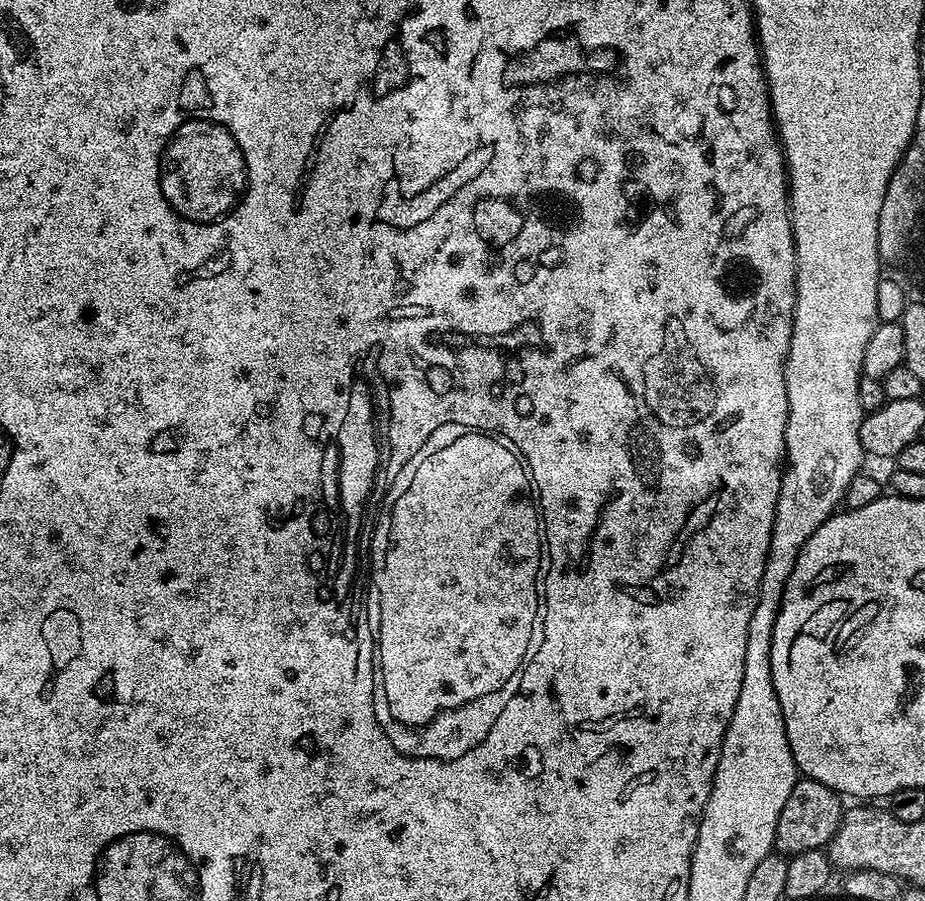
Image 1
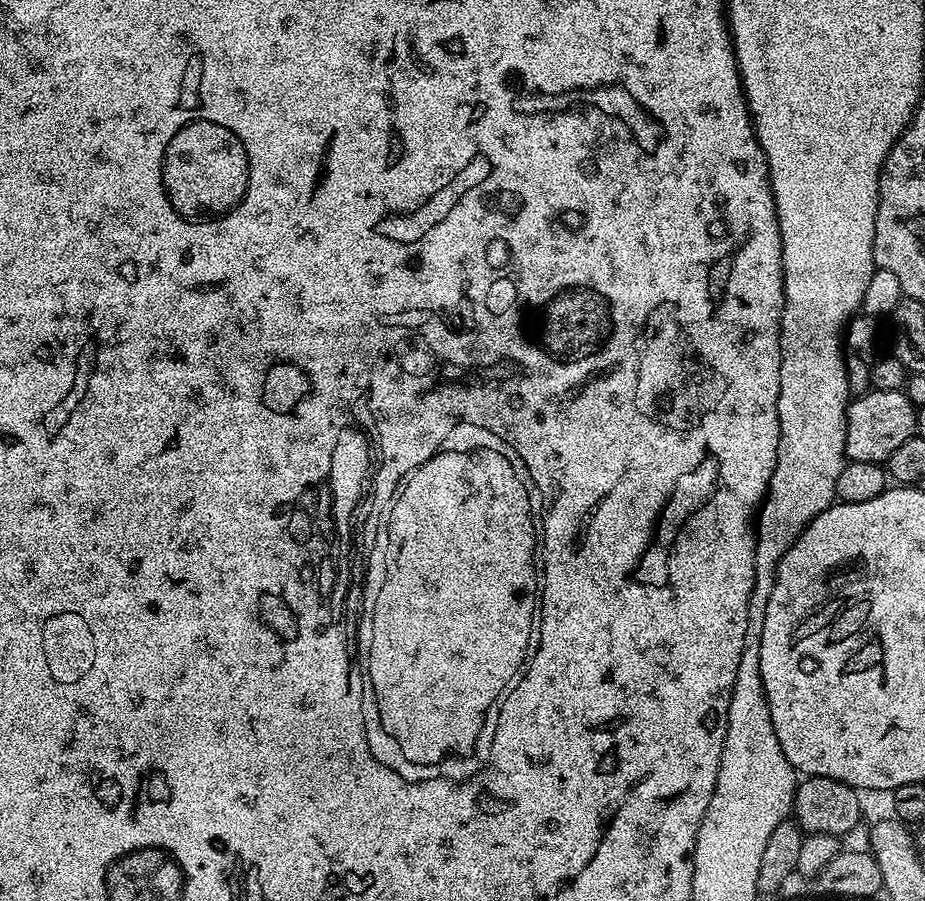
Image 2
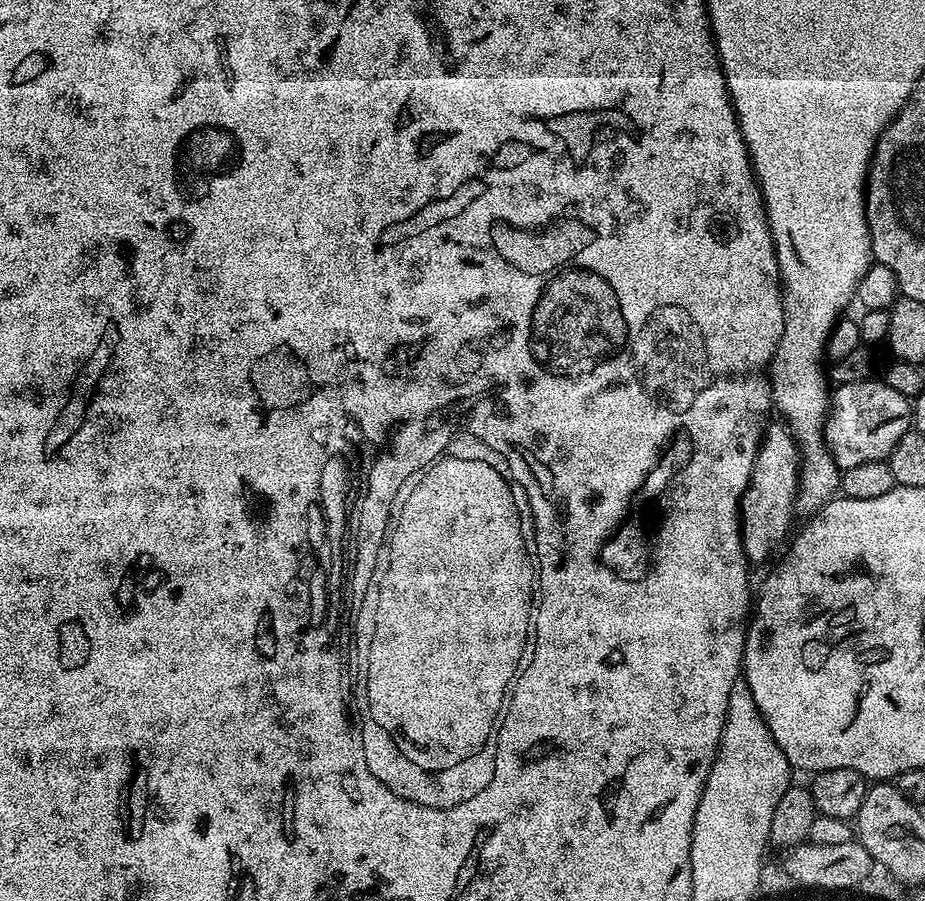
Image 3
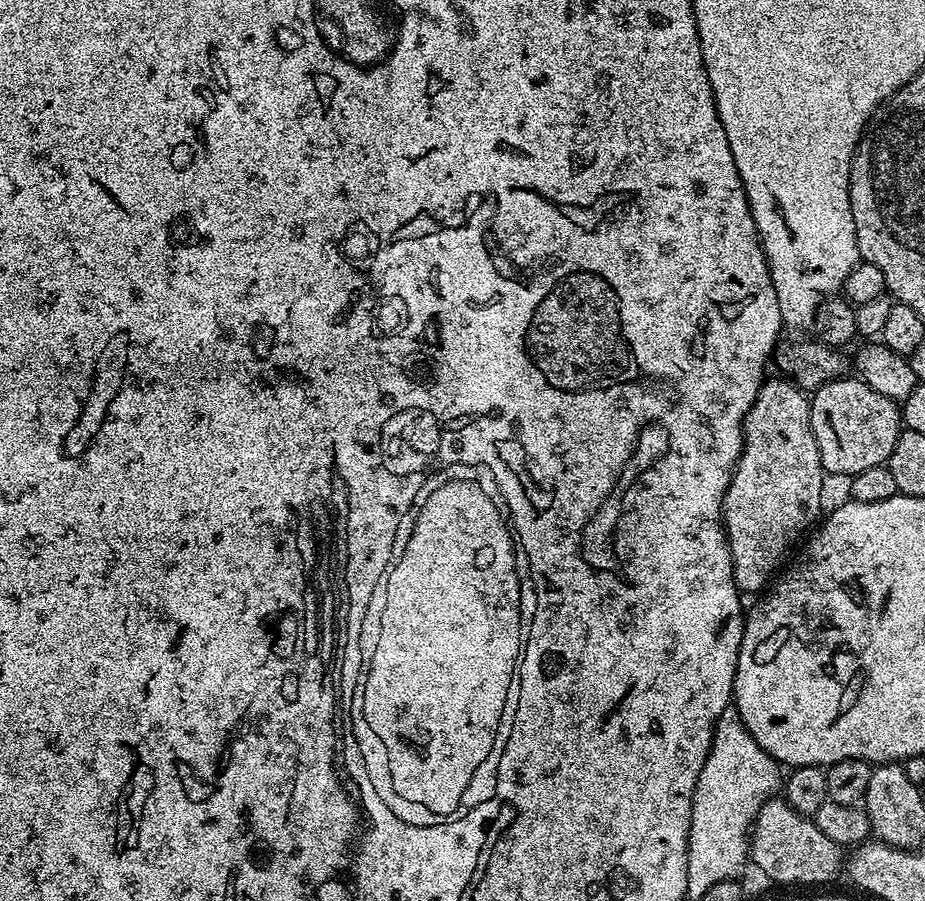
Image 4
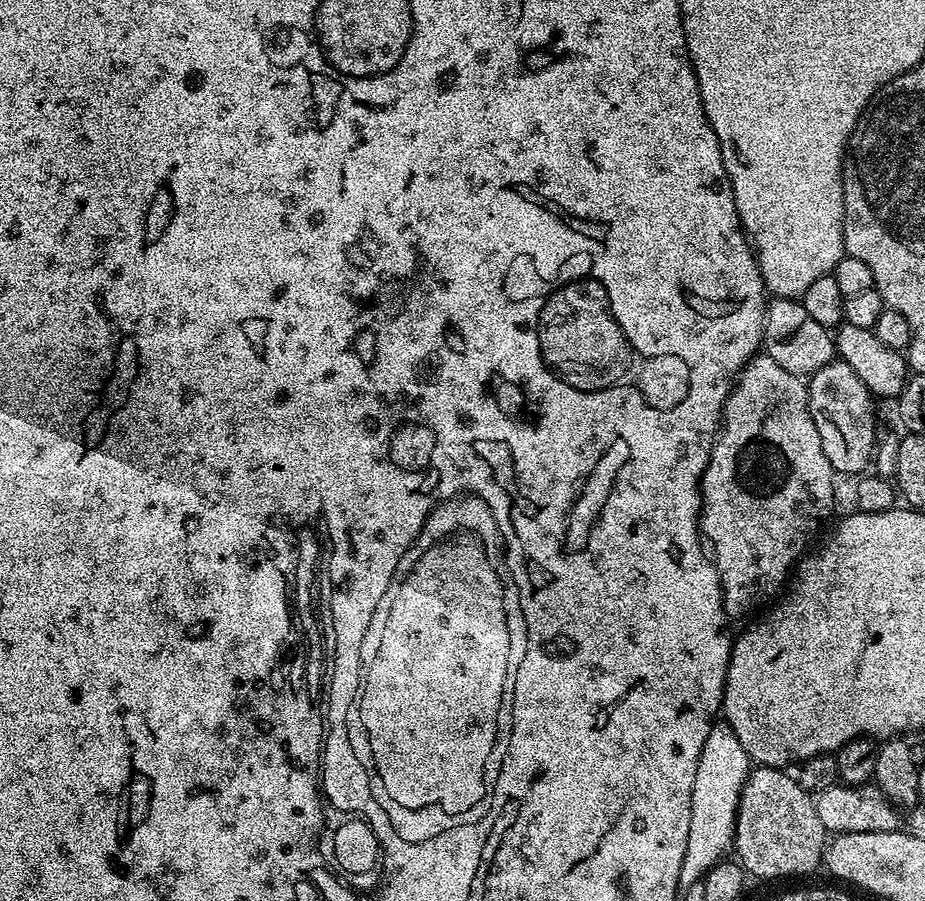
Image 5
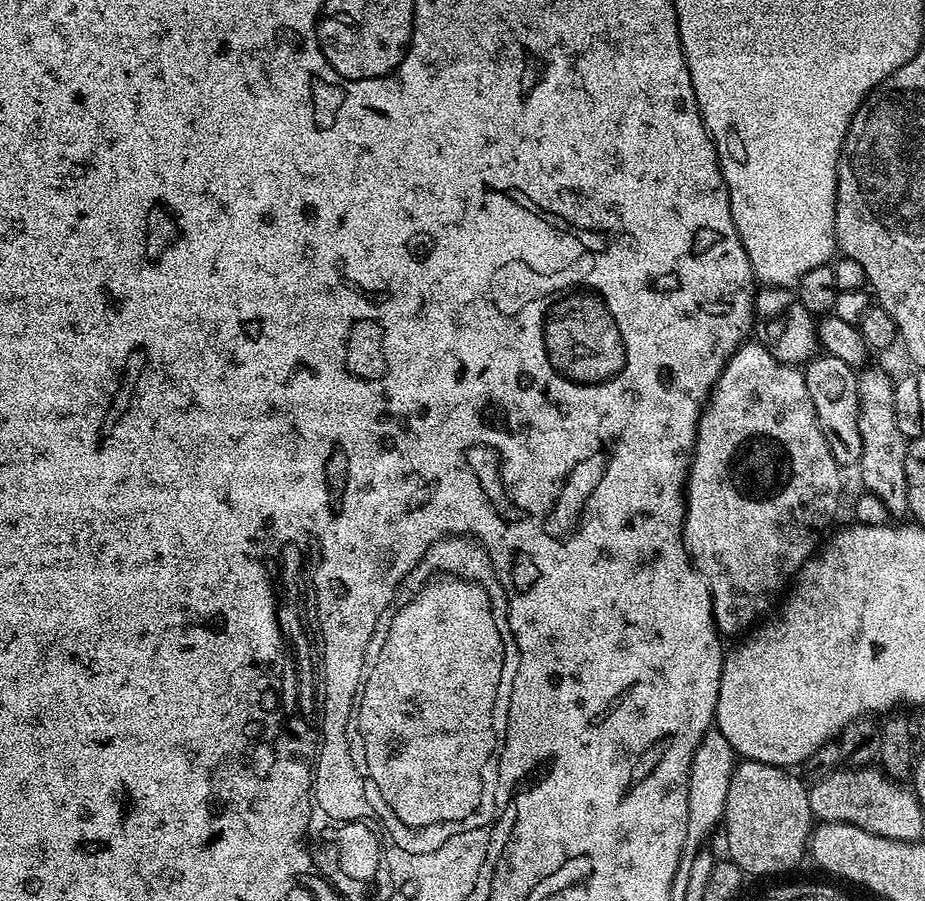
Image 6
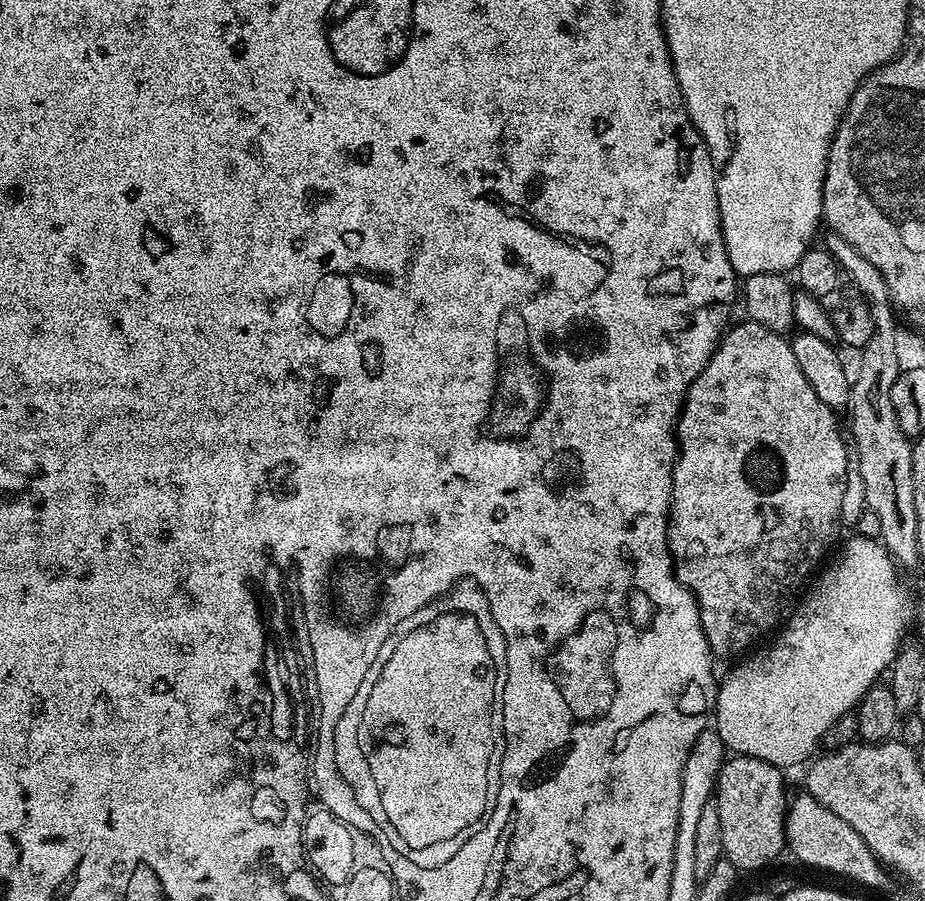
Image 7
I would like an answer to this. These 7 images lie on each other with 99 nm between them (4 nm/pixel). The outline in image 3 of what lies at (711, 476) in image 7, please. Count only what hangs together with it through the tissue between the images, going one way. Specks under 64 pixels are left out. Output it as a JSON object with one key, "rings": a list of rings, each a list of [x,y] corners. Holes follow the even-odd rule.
{"rings":[[[779,423],[765,427],[752,477],[740,501],[740,535],[744,537],[744,555],[752,566],[762,563],[780,543],[785,543],[784,535],[792,524],[792,512],[796,508],[796,489],[800,483],[798,449],[787,423]]]}

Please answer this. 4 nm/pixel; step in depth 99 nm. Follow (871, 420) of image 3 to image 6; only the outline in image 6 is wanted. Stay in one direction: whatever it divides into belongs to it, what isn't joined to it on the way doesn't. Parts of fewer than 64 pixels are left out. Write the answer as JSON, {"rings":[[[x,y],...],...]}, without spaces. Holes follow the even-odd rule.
{"rings":[[[817,354],[803,365],[802,371],[820,429],[830,446],[830,454],[834,454],[837,464],[841,466],[855,465],[862,454],[862,434],[858,434],[857,369],[839,358]]]}

